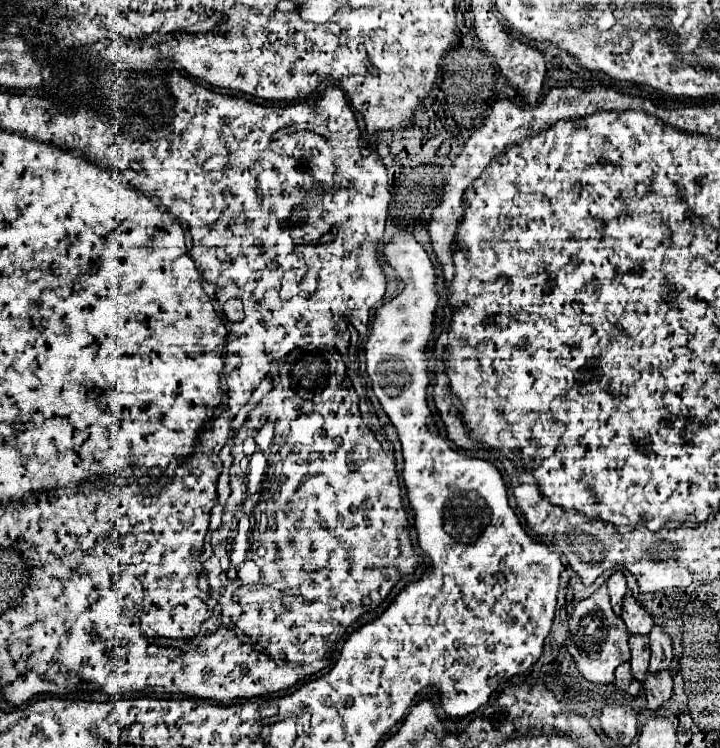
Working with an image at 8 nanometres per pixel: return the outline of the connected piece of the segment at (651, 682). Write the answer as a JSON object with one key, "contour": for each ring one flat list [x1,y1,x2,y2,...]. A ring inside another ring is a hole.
{"contour":[[669,671,661,673,647,673,647,679,643,681,645,695,647,695,647,709,657,711,667,703,673,695,673,679]]}

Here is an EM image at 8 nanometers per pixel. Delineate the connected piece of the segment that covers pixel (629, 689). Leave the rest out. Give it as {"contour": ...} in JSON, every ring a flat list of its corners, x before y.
{"contour":[[623,663,623,665,617,667,617,671,615,671,615,685,617,685,617,689,621,689,621,691,633,695,633,697,637,697,639,689,641,689,641,683,637,683,635,677,631,675,629,663]]}

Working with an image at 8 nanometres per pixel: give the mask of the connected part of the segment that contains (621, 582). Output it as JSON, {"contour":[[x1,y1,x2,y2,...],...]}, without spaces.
{"contour":[[621,571,613,573,607,581,607,589,609,589,609,595,611,595,611,607,613,611,619,615,621,613,621,605,623,605,623,599,625,599,625,593,627,593,627,585,625,585,625,575]]}

